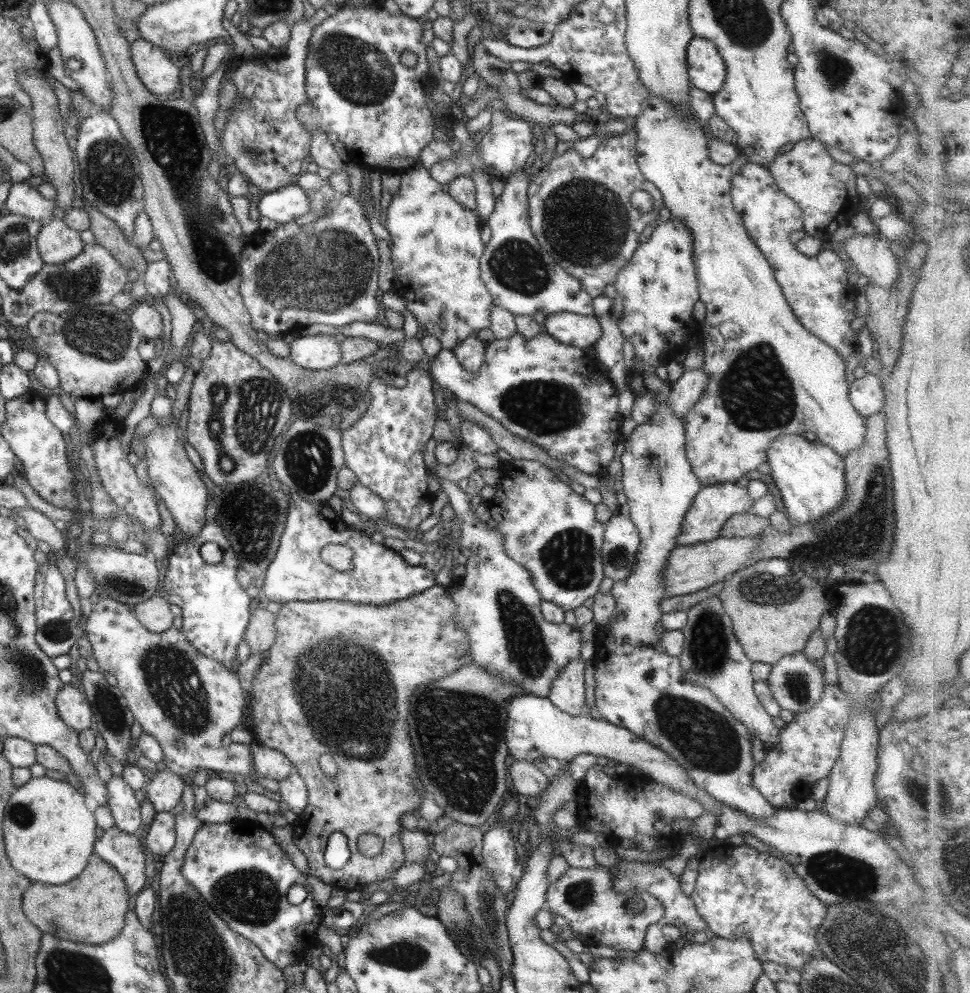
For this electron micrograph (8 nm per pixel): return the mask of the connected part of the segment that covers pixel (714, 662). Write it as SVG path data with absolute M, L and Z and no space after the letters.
M711 596L691 606L686 612L686 624L680 631L684 640L678 660L684 675L692 683L711 691L731 716L751 732L751 736L759 737L765 750L771 748L777 742L779 730L772 724L772 718L755 696L754 680L750 673L752 661L743 655L741 646L733 634L731 620L725 614L720 599Z

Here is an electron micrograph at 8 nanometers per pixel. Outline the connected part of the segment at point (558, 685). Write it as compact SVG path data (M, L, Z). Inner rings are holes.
M581 658L563 667L552 681L547 700L567 715L575 717L584 712L586 698L583 689L585 661Z

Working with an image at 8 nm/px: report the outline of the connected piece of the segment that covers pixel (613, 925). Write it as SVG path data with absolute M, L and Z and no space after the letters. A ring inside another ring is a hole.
M597 866L595 869L567 868L554 883L549 883L546 890L545 904L548 910L557 916L563 916L569 921L570 929L579 935L579 940L587 946L605 944L613 950L639 951L642 948L647 926L661 922L664 916L662 904L654 896L646 892L628 890L617 892L612 887L610 870Z

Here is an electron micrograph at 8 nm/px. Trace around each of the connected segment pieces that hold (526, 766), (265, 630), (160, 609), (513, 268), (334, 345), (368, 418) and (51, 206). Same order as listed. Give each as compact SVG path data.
M513 759L508 771L511 786L523 796L540 796L549 780L549 777L545 776L532 761L528 760Z
M259 608L250 612L249 622L243 640L251 654L265 653L273 645L275 638L275 615L269 610Z
M159 594L137 604L132 613L139 625L151 633L166 632L172 627L174 619L169 611L169 604Z
M531 166L527 168L519 169L519 171L513 173L513 175L509 176L509 178L505 178L503 190L500 195L494 197L494 205L492 211L489 213L489 216L486 218L485 224L490 228L491 238L489 242L485 245L483 250L483 254L479 257L478 260L478 269L480 270L480 279L482 283L485 285L487 292L491 295L492 304L498 306L499 308L504 308L507 312L510 312L513 316L519 315L527 315L532 316L535 312L541 312L546 317L547 315L552 315L555 313L573 313L581 316L592 316L594 315L591 307L591 297L583 290L581 283L578 279L573 278L571 275L568 275L567 272L563 270L556 262L548 256L547 252L543 251L543 248L539 247L537 244L537 240L533 238L533 234L531 234L531 229L529 226L529 217L528 217L528 206L527 206L527 186L529 186L529 182L526 182L525 176L527 174L527 170Z
M325 334L295 335L289 343L289 358L297 366L310 371L334 367L340 360L337 337Z
M422 362L420 364L416 364L414 369L411 369L406 374L407 384L403 386L403 388L398 389L390 389L385 381L383 380L383 375L381 377L377 377L376 375L372 376L371 381L369 381L369 385L367 386L367 392L372 394L372 399L370 404L367 407L367 410L359 417L359 420L356 420L349 428L346 428L342 432L342 451L345 459L345 466L355 474L358 480L358 484L364 487L367 487L373 494L376 494L383 502L384 502L384 518L389 520L391 524L396 527L402 529L415 529L416 526L427 516L430 515L431 502L433 500L434 495L429 492L427 489L427 468L423 463L423 455L421 448L429 438L431 438L431 432L433 430L433 424L435 424L436 419L436 409L435 409L435 396L433 393L436 393L436 387L430 379L428 375L426 362Z
M28 181L11 183L4 204L9 213L39 221L41 224L55 215L55 202L39 195Z

